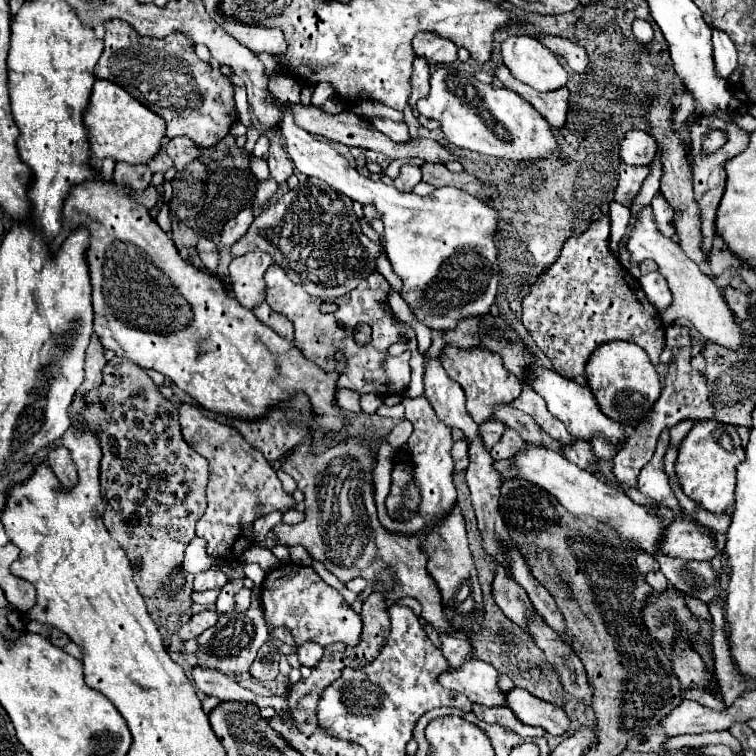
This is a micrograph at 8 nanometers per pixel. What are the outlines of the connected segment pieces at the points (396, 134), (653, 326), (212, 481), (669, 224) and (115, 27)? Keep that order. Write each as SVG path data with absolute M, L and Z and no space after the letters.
M371 118L369 122L373 124L373 128L377 128L379 132L383 132L385 136L389 136L395 142L407 142L407 140L411 140L409 128L403 122L393 122L393 120L383 120L383 118Z
M603 216L591 222L583 234L565 240L559 260L539 274L539 278L529 286L529 292L523 296L521 302L523 326L533 336L535 344L553 362L553 370L567 378L585 374L585 366L593 350L613 340L627 340L641 346L649 354L655 366L659 366L659 354L665 346L663 320L659 312L653 310L653 304L647 300L647 296L643 296L639 282L629 274L629 270L621 266L615 252L609 248L609 234L611 234L611 218Z
M191 404L179 406L181 432L187 444L209 460L209 484L207 484L207 510L197 522L197 536L207 540L207 554L235 560L253 544L253 520L259 518L257 506L263 504L263 514L271 510L287 510L295 506L295 500L283 490L275 470L265 456L253 448L235 428L201 414Z
M661 192L655 194L653 202L651 202L651 208L653 208L653 216L655 216L655 224L657 224L657 230L671 238L675 234L675 224L673 224L673 208L669 208L667 200L663 198Z
M109 20L109 24L105 24L105 30L107 30L105 32L105 50L95 66L95 76L101 80L111 80L111 82L119 84L141 104L145 104L147 108L157 112L161 118L165 118L167 138L187 136L197 146L211 148L229 134L231 124L237 120L231 82L219 70L211 68L211 64L197 58L195 44L187 36L167 36L163 40L143 38L133 28L129 28L129 24L125 24L123 20Z

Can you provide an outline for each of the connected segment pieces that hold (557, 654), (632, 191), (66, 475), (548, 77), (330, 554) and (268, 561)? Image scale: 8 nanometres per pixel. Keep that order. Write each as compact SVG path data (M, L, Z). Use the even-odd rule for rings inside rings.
M533 612L527 618L527 632L533 636L535 644L545 652L547 660L557 668L563 688L575 698L579 698L583 704L591 704L591 686L587 684L585 668L575 650L565 644L557 636L557 632L549 628L549 624L545 624L539 612Z
M621 164L619 180L615 188L615 200L621 204L631 204L633 198L639 194L643 180L649 176L651 166L627 166Z
M63 442L55 444L55 448L49 450L47 462L61 480L63 488L73 488L73 484L77 484L77 466L71 460L71 452L63 446Z
M507 36L501 42L501 54L503 54L505 66L517 80L529 84L531 88L535 88L539 92L549 92L549 90L561 88L567 82L567 72L559 64L559 58L555 54L551 54L539 40L535 40L531 36Z
M347 438L341 444L331 444L331 446L321 446L321 444L299 444L295 450L291 450L283 458L283 470L291 474L299 486L299 490L305 494L305 520L289 526L289 524L277 524L273 528L273 534L277 536L277 542L283 546L303 546L309 550L309 554L327 566L329 572L333 572L341 582L349 582L351 578L365 578L367 582L375 584L377 576L381 570L391 572L389 576L393 578L393 586L389 590L383 590L383 596L389 600L397 600L403 596L413 596L421 602L421 616L433 624L439 632L449 632L445 628L445 618L441 612L441 594L437 592L437 584L433 584L433 578L427 572L427 556L421 552L421 540L417 536L403 536L403 534L393 534L385 530L379 522L377 516L377 506L375 506L375 484L373 484L373 462L375 456L371 450L369 442L359 442L357 438Z
M251 546L245 554L243 554L243 562L259 562L259 566L269 572L273 566L277 566L277 558L271 554L269 548L259 548L259 546Z

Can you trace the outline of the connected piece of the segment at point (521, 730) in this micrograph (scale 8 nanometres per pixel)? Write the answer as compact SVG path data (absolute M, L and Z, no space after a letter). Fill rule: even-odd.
M473 702L473 714L489 724L499 724L503 728L509 728L513 730L515 734L523 736L523 738L533 738L533 736L543 736L543 730L541 728L535 728L535 726L527 726L523 724L521 720L517 720L517 716L511 714L511 710L507 706L483 706L483 704L477 704Z

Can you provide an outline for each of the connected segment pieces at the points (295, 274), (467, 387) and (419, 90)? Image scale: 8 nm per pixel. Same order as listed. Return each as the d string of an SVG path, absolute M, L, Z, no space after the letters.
M307 178L301 182L301 190L289 190L277 202L269 202L249 226L247 236L231 248L233 258L261 246L263 238L257 228L267 228L267 252L273 262L281 268L289 268L285 274L295 284L303 286L309 296L321 300L351 292L359 280L367 278L377 268L375 258L383 250L383 242L375 244L361 232L353 202L317 178Z
M445 346L439 354L439 360L445 368L445 372L457 382L461 384L461 388L465 390L467 396L467 410L473 416L473 420L477 424L489 420L489 416L493 414L493 406L499 402L511 402L521 394L521 382L515 374L511 374L509 370L505 370L503 366L503 358L497 352L491 352L487 348L455 348Z
M417 56L413 60L413 76L411 76L411 94L409 94L409 106L415 108L417 100L429 92L429 64L425 56Z

